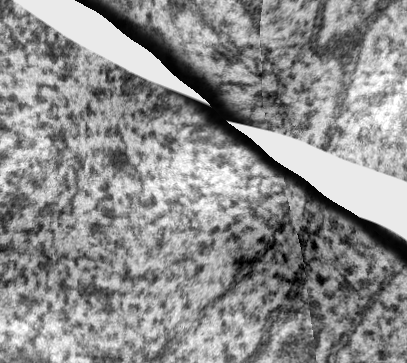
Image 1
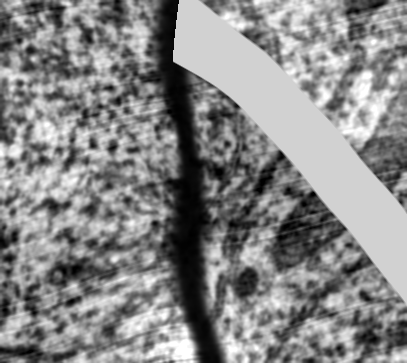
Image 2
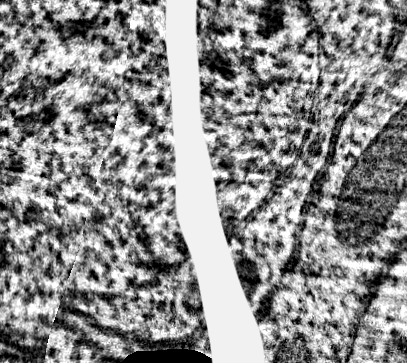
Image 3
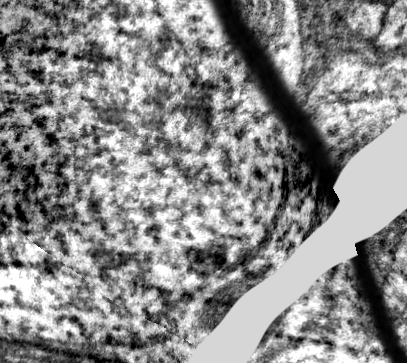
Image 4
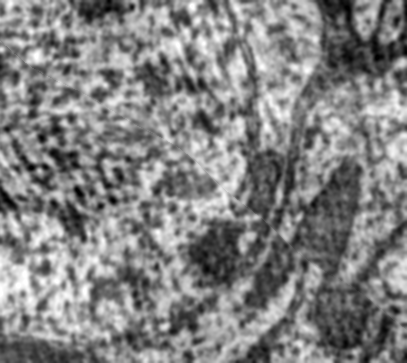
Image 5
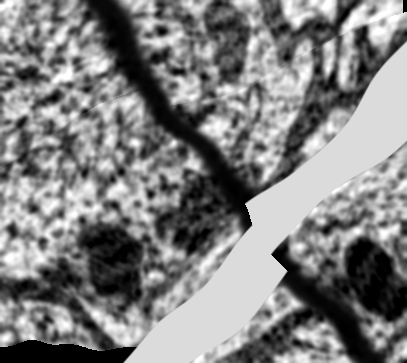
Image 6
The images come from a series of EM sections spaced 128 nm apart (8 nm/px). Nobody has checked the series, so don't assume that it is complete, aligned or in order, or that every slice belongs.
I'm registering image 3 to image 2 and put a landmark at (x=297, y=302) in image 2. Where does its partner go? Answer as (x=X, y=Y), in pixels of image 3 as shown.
(x=375, y=254)

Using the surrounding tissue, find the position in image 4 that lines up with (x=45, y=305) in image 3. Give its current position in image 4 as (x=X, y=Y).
(x=94, y=316)

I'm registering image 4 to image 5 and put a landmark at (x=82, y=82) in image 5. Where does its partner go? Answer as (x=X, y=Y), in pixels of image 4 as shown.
(x=122, y=95)

